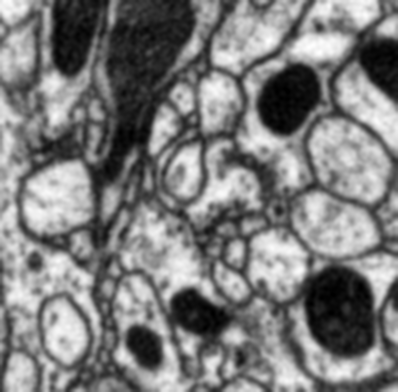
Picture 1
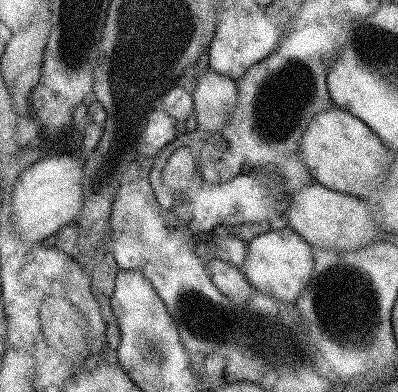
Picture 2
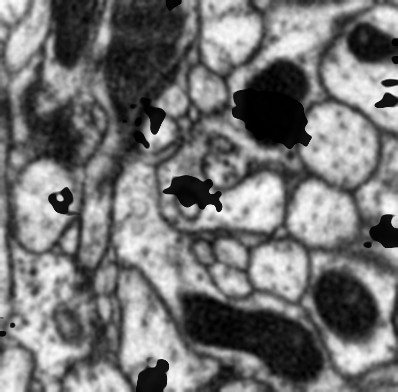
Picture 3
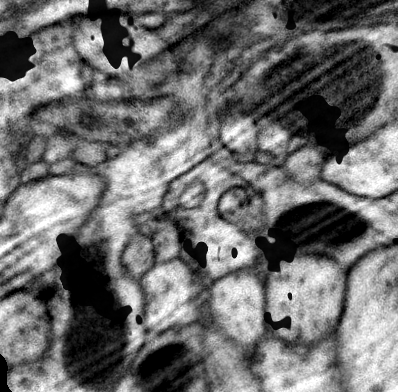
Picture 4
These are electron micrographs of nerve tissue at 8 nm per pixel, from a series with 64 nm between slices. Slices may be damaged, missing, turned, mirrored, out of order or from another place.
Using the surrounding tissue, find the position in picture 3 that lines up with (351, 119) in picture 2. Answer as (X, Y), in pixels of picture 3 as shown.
(351, 112)

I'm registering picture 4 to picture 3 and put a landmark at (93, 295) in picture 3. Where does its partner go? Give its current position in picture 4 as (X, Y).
(63, 136)

